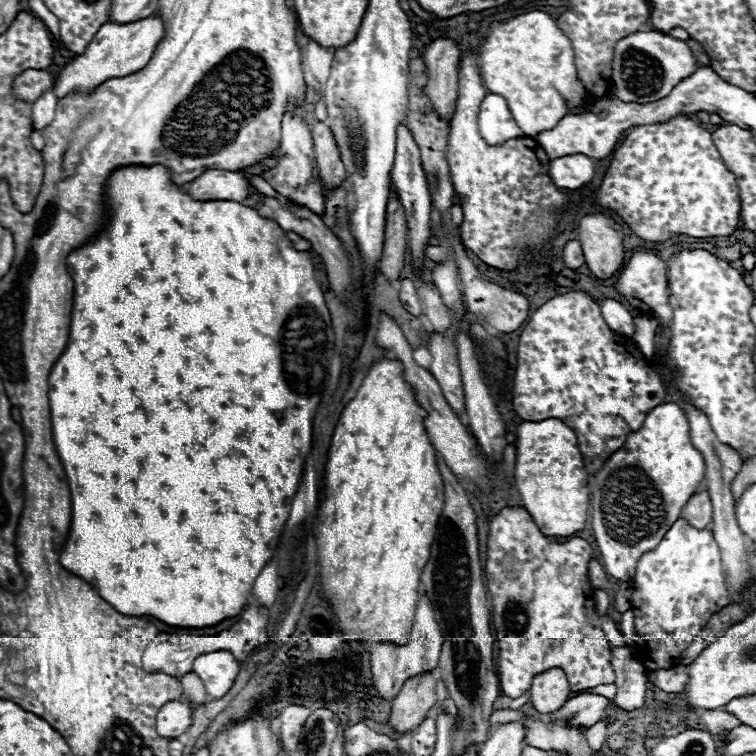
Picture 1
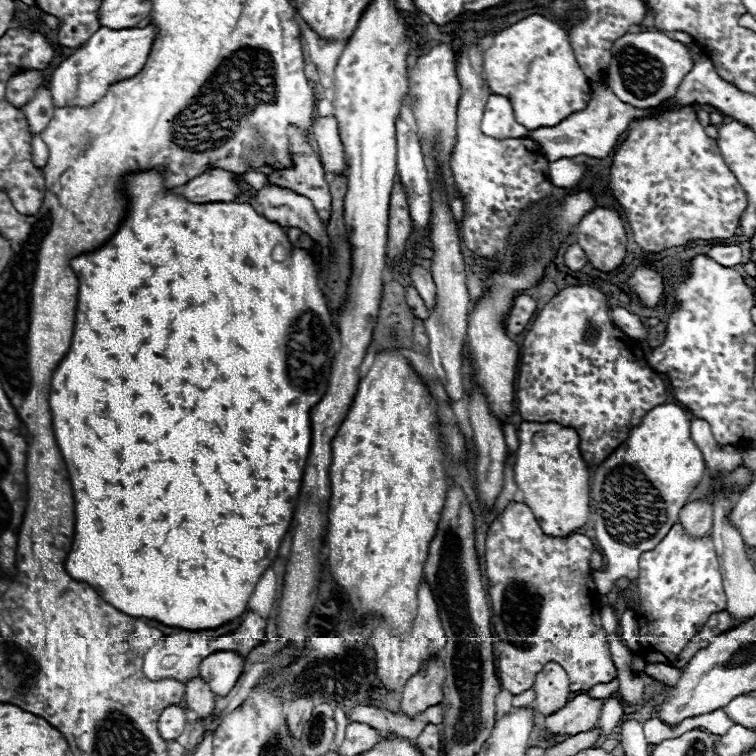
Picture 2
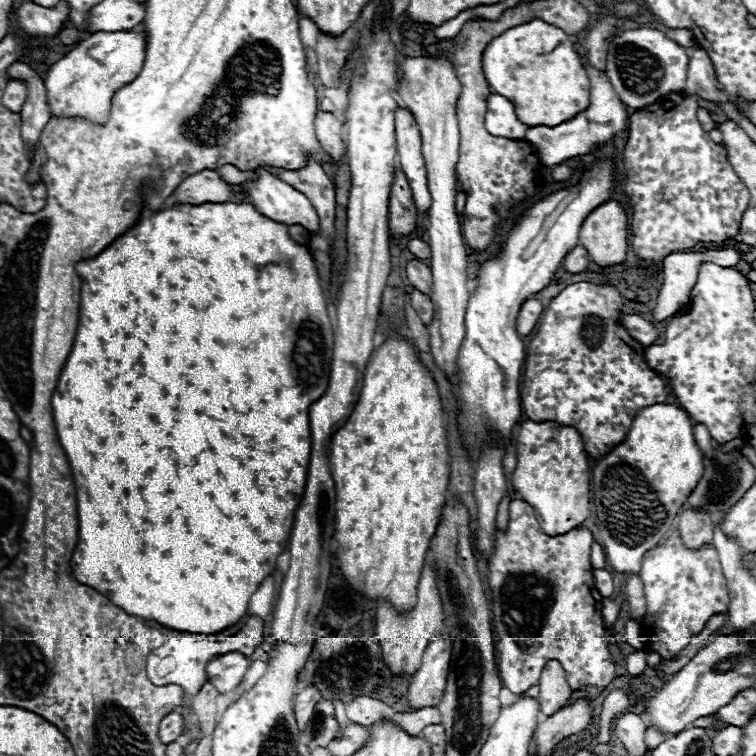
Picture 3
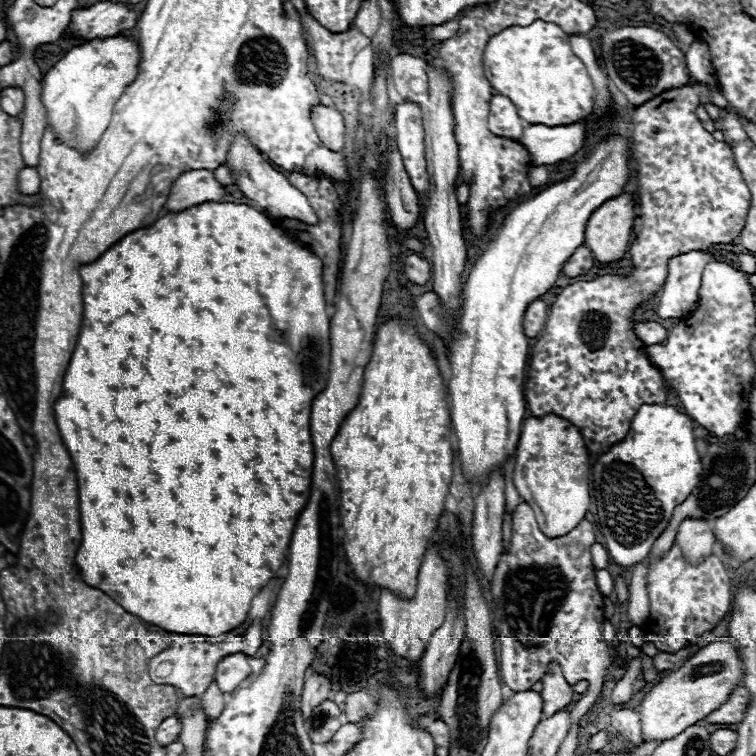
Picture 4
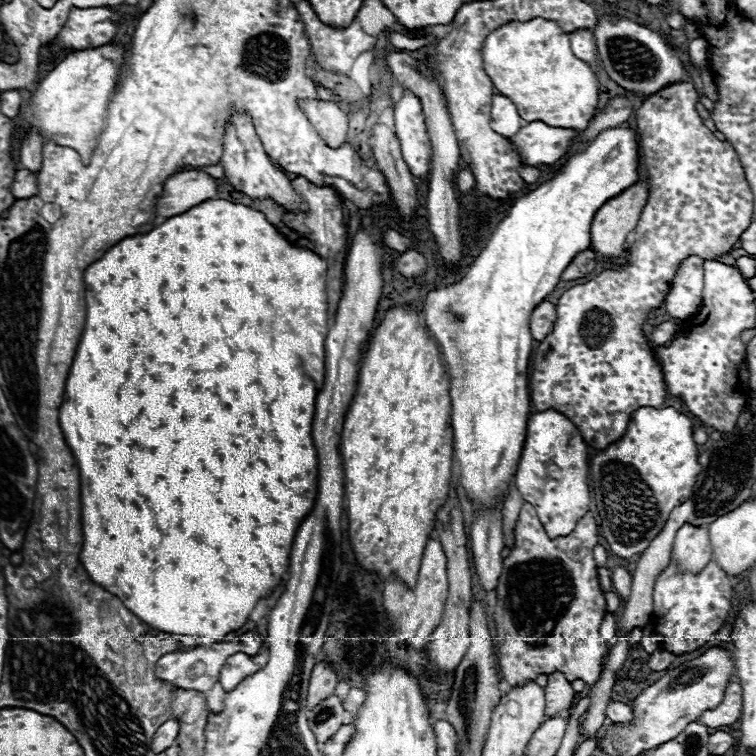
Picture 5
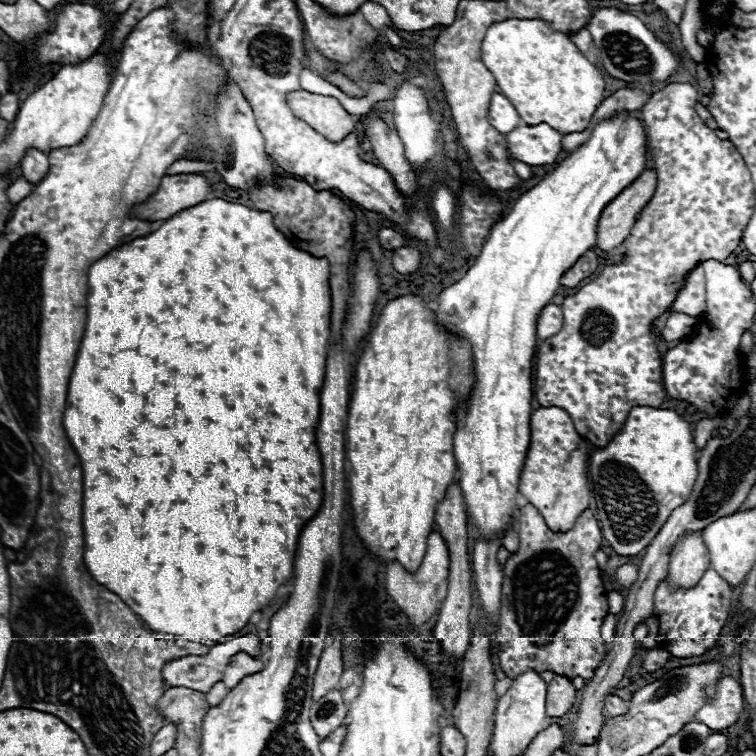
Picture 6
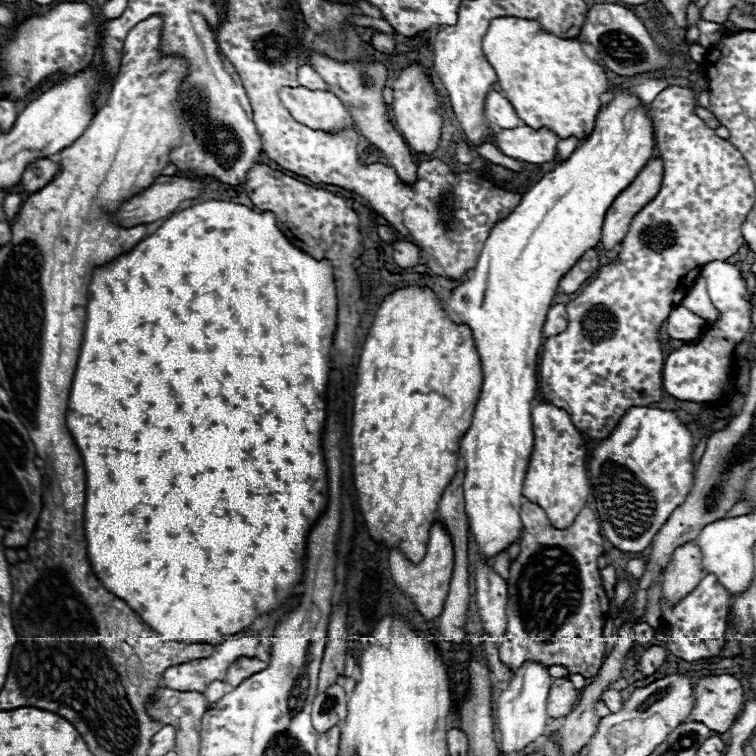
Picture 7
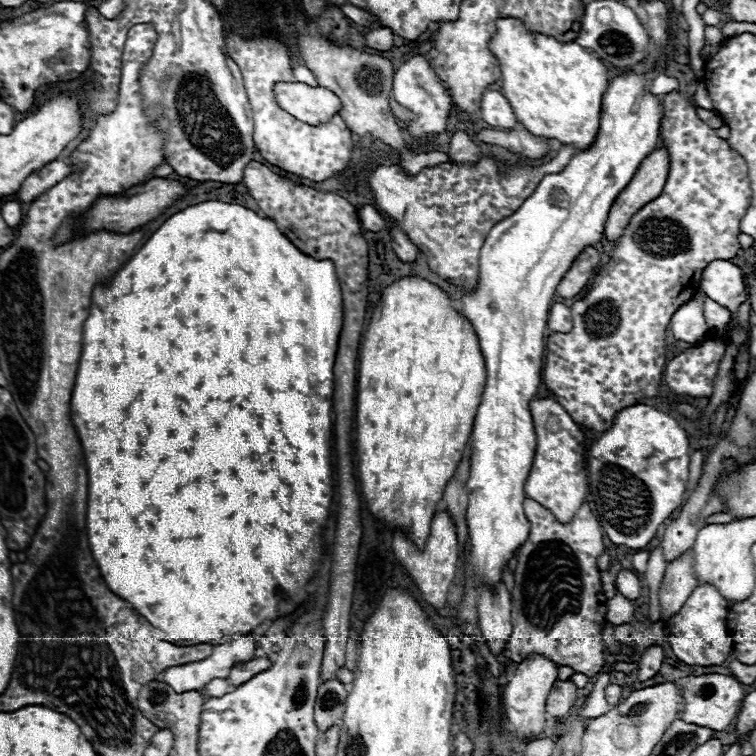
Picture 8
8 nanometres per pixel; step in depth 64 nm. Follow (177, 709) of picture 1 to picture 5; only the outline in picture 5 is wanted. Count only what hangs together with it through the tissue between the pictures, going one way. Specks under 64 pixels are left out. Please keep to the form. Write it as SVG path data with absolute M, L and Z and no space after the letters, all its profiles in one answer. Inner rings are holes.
M170 718L156 730L156 736L152 738L152 750L162 752L162 750L170 748L174 744L176 736L178 736L178 722L174 718Z

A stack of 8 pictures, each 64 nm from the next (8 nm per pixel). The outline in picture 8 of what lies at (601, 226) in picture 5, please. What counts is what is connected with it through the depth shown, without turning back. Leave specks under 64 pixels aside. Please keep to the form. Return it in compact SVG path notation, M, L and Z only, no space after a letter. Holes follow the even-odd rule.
M656 148L650 156L644 158L630 184L618 194L608 212L608 220L604 224L604 238L608 242L616 242L624 234L630 218L662 192L668 166L670 162L666 148Z

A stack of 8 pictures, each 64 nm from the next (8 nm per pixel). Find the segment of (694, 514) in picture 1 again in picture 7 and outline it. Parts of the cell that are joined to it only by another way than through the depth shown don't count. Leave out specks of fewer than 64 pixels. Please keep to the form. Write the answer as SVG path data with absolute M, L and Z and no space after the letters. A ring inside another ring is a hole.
M696 540L682 544L672 554L670 564L664 570L662 592L668 602L678 602L682 596L692 592L704 578L702 570L702 552Z

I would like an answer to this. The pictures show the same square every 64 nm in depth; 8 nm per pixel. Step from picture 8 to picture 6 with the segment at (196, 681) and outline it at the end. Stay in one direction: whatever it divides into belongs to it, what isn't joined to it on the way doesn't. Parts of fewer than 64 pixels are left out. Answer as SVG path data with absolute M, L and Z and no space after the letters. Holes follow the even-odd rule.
M256 636L232 638L222 644L210 646L204 656L182 656L176 660L168 660L162 666L162 678L168 686L184 686L198 692L208 692L212 684L220 682L224 676L224 668L228 660L236 652L248 652L250 656L258 656L260 642Z

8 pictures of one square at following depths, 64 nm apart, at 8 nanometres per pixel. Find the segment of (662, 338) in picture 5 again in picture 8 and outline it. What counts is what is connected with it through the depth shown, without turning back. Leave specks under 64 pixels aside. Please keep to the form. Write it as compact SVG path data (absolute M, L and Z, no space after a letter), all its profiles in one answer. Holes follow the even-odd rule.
M688 302L680 306L670 320L670 332L676 340L684 340L688 344L700 342L708 332L708 324L702 314L702 304L700 302Z

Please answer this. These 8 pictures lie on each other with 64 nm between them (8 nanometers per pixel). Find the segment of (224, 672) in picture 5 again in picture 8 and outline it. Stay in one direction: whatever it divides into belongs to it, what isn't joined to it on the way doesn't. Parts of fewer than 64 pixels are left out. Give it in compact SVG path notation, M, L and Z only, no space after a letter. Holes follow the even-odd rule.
M254 658L254 660L250 660L250 662L240 662L240 664L236 664L236 666L230 670L228 682L234 684L234 686L240 686L240 684L244 684L246 680L250 680L252 676L256 676L258 672L268 670L270 666L272 666L272 662L270 662L268 658Z

